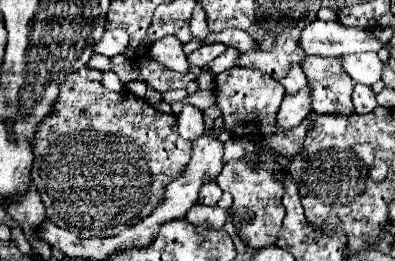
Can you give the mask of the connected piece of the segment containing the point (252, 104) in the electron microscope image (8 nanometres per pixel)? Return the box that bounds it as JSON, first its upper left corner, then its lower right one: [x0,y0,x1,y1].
[215,66,313,158]

